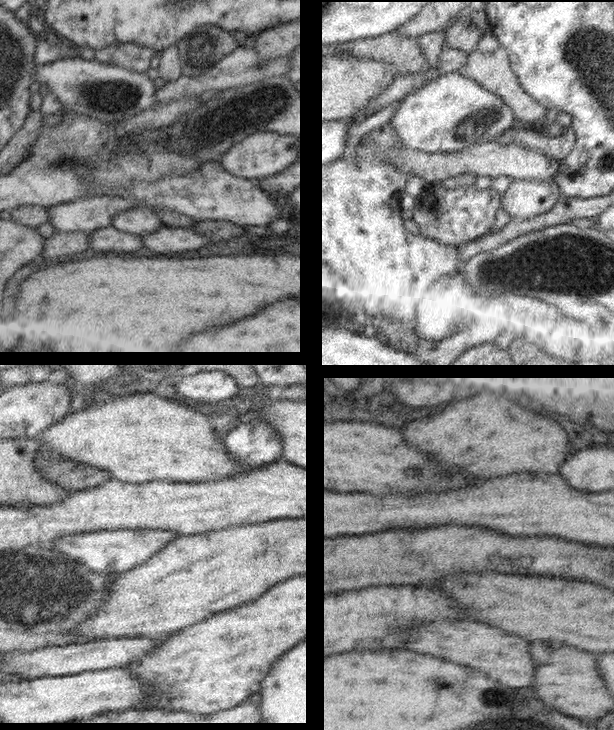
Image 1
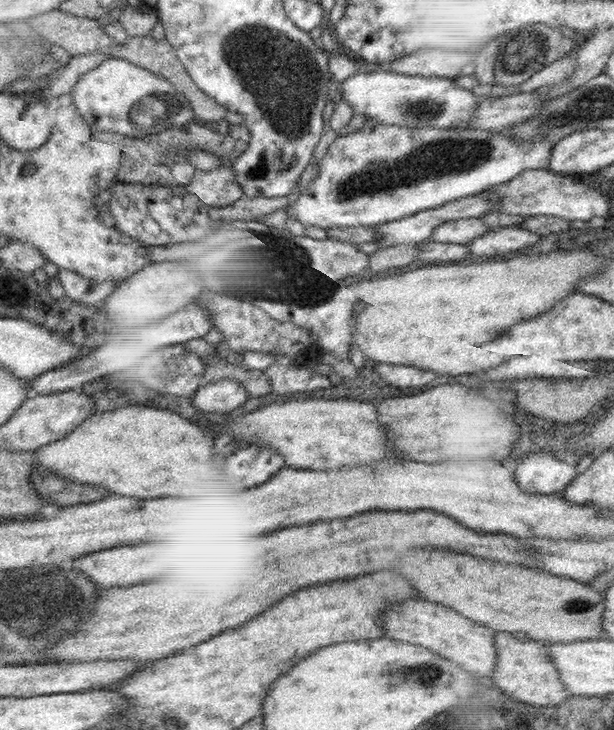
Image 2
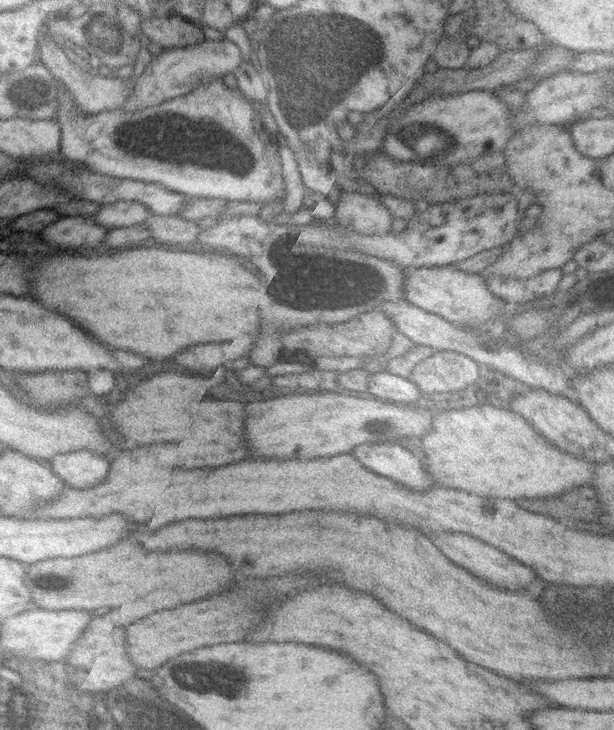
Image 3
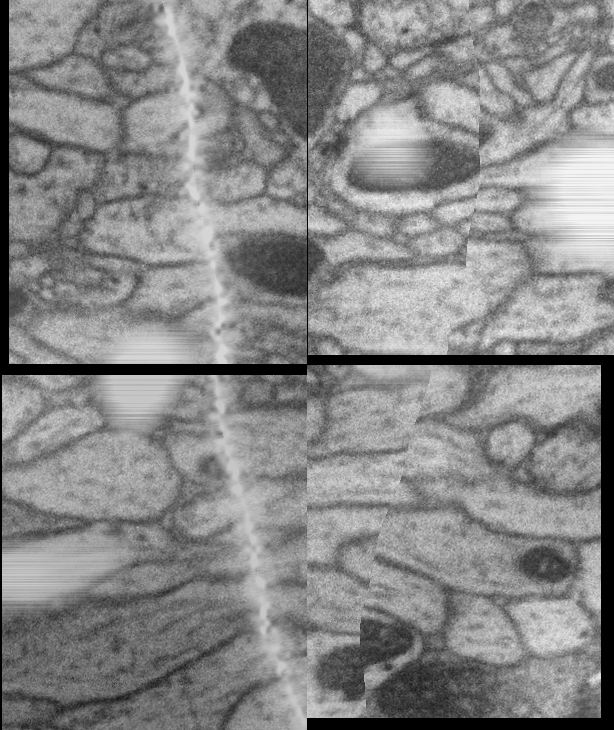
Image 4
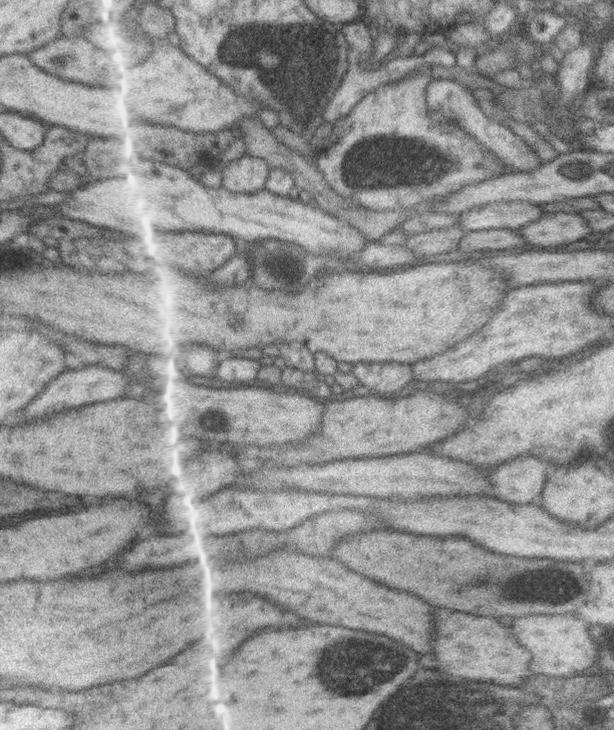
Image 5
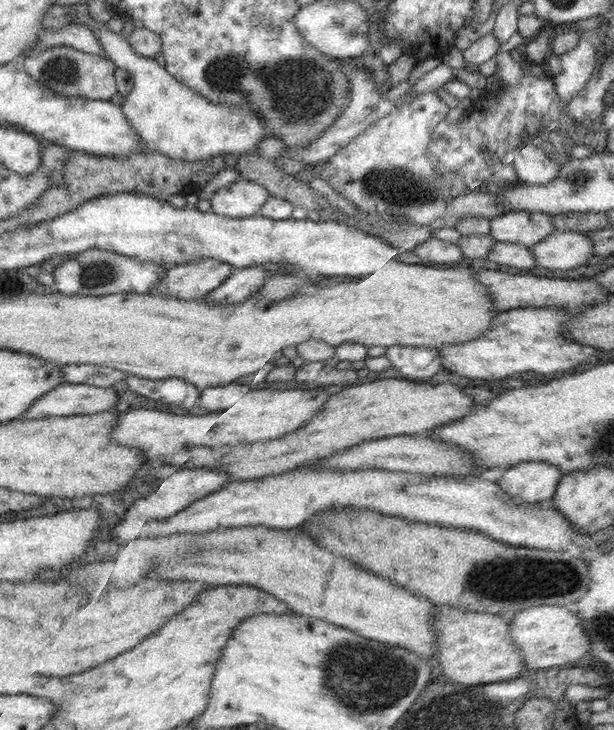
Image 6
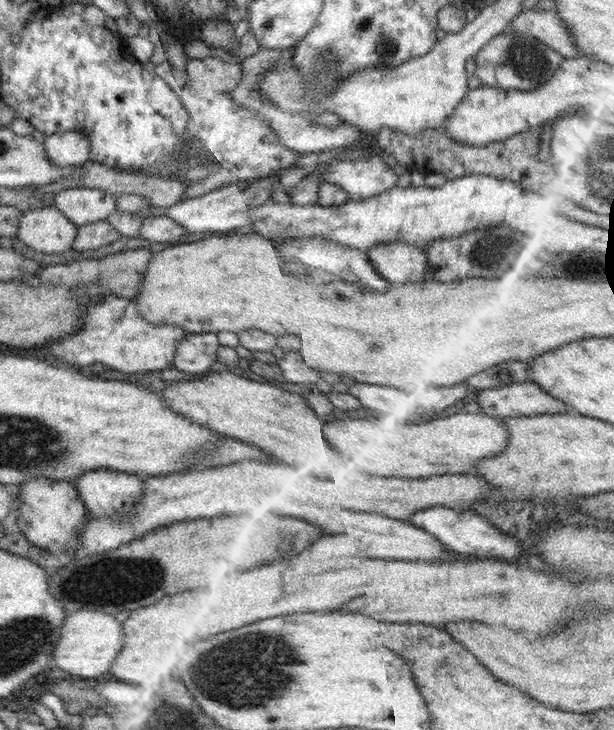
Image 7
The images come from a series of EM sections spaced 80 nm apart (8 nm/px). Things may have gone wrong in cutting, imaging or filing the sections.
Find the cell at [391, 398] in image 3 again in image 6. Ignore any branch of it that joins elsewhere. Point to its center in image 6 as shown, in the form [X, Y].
[222, 397]

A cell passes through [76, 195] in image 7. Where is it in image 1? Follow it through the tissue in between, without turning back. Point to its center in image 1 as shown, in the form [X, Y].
[137, 221]

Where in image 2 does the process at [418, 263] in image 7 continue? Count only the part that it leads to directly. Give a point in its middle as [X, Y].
[161, 290]

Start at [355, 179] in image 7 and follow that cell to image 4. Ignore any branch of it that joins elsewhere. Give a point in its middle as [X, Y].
[242, 181]

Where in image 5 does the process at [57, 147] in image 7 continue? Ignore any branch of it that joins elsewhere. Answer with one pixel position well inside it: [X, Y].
[453, 99]

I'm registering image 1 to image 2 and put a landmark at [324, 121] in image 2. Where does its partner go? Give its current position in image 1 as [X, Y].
[31, 101]

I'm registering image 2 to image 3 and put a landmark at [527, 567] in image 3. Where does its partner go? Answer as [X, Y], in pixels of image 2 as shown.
[91, 558]

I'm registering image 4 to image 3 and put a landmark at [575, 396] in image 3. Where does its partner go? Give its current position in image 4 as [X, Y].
[26, 415]

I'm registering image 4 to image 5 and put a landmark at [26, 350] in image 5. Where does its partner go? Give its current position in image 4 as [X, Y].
[21, 390]

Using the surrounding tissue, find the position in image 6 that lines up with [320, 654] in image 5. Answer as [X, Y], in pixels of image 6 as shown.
[335, 659]

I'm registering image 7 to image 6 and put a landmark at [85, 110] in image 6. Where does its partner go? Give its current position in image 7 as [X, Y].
[510, 97]

